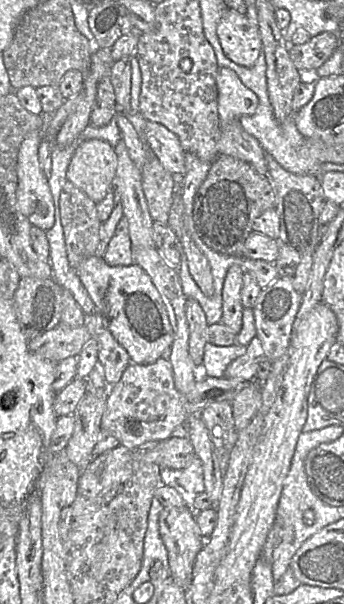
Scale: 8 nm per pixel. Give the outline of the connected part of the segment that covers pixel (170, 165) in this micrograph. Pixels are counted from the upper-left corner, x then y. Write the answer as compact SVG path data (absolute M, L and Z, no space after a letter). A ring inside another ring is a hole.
M148 121L144 133L144 143L166 171L171 174L184 175L186 153L174 133L162 124Z

